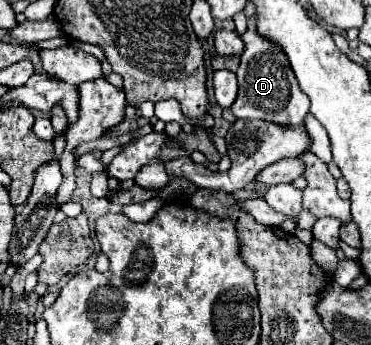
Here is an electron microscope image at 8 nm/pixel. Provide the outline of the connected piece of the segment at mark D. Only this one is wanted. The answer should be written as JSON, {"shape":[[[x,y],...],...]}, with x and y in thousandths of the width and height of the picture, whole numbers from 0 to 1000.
{"shape":[[[668,49],[668,90],[652,101],[658,119],[658,154],[647,200],[636,206],[642,223],[642,281],[625,299],[625,328],[636,345],[706,345],[744,362],[792,362],[814,368],[819,339],[836,316],[836,287],[809,264],[792,206],[782,206],[782,183],[771,183],[771,159],[760,148],[739,142],[739,130],[717,125],[690,90],[685,90],[685,55]]]}

